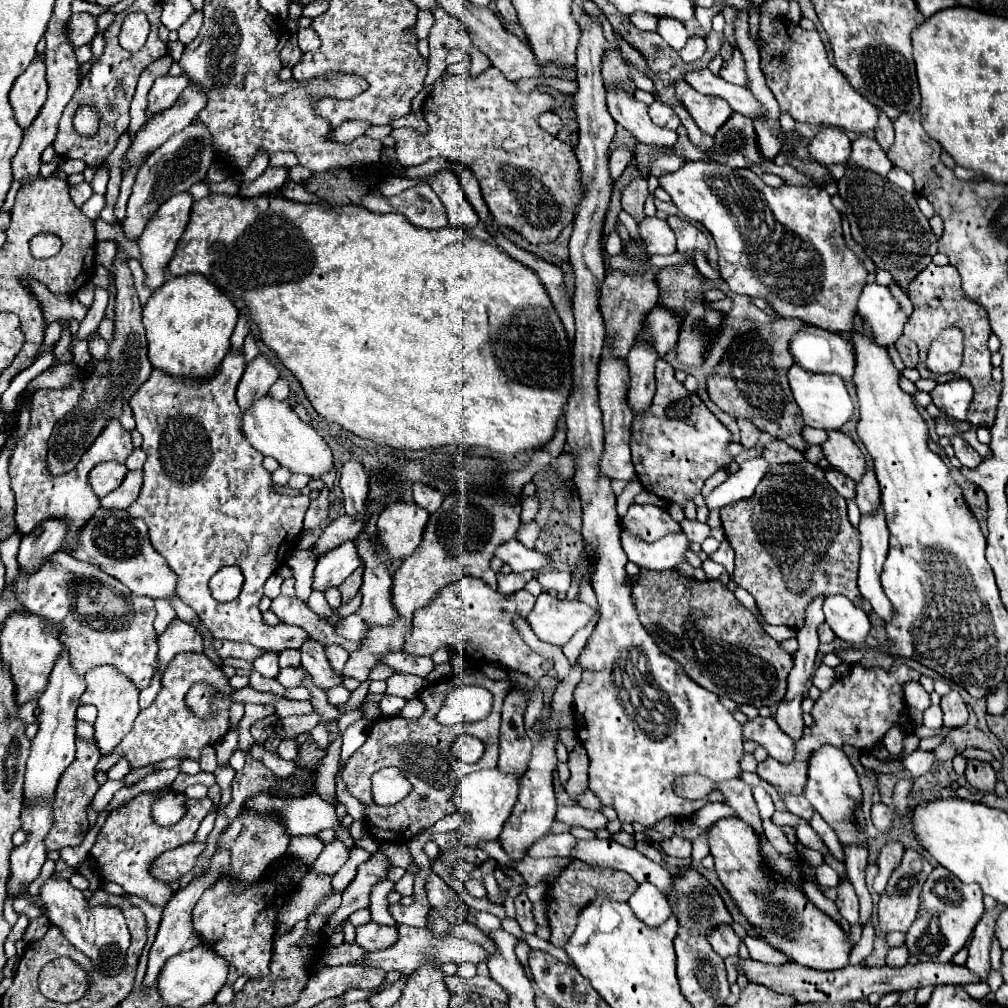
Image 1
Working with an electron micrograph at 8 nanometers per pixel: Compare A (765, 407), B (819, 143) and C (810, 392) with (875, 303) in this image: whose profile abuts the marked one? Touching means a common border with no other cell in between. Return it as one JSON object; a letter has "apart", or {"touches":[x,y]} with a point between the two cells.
{"A":"apart","B":"apart","C":"apart"}

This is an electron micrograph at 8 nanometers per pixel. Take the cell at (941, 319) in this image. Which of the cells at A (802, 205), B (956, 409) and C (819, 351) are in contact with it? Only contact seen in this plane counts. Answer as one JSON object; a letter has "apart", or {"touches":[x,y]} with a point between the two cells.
{"A":"apart","B":{"touches":[972,390]},"C":"apart"}

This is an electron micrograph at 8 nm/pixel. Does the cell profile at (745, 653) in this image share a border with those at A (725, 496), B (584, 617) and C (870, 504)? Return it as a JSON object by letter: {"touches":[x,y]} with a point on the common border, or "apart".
{"A":"apart","B":"apart","C":"apart"}

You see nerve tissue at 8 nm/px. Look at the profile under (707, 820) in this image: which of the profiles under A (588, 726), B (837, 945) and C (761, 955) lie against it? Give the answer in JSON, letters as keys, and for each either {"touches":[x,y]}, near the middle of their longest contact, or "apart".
{"A":{"touches":[704,805]},"B":{"touches":[719,819]},"C":"apart"}

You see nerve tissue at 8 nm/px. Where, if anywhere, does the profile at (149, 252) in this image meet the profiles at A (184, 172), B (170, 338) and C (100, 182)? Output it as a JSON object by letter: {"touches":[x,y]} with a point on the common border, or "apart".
{"A":{"touches":[156,209]},"B":{"touches":[160,285]},"C":"apart"}

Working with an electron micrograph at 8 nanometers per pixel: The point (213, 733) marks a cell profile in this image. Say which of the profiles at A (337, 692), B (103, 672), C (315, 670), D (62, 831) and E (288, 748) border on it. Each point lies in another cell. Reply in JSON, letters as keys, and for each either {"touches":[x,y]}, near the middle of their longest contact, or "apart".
{"A":"apart","B":{"touches":[125,736]},"C":"apart","D":{"touches":[97,763]},"E":"apart"}

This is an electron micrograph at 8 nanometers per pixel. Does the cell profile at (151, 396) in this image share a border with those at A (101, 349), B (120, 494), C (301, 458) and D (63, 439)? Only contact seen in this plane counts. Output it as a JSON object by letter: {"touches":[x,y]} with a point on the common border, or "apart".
{"A":"apart","B":{"touches":[139,490]},"C":{"touches":[246,439]},"D":{"touches":[141,384]}}

